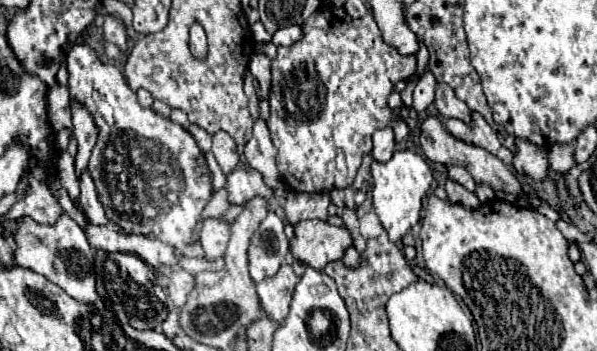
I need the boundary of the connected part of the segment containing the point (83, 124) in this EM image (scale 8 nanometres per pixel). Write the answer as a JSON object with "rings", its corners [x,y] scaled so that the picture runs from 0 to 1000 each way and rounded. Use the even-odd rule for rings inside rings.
{"rings":[[[121,291],[121,348],[124,348],[121,376],[131,399],[131,433],[124,444],[124,479],[127,479],[127,501],[134,507],[147,479],[147,450],[151,450],[151,433],[161,410],[164,365],[157,359],[151,319],[141,302],[131,302],[131,291]]]}

